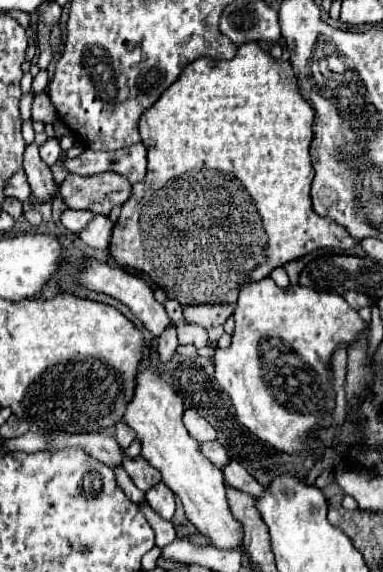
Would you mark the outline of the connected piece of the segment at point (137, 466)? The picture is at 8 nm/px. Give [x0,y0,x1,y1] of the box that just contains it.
[123,456,161,492]

